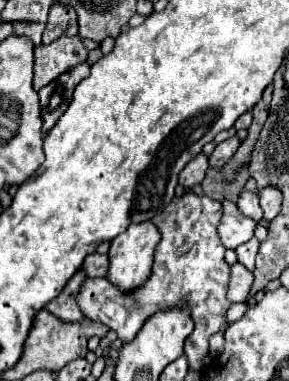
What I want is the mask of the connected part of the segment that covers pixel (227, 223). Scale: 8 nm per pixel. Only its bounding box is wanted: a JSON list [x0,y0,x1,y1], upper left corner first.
[218,200,256,248]

